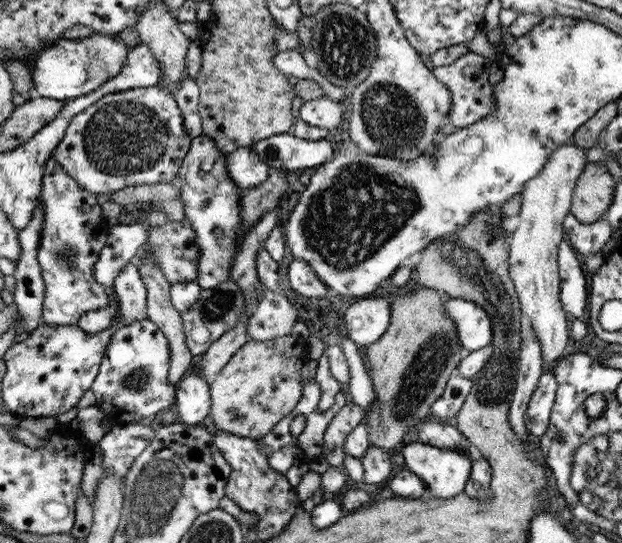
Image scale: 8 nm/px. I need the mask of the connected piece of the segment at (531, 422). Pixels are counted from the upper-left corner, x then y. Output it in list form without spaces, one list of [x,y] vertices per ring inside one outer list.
[[[551,371],[544,372],[538,380],[538,385],[533,391],[529,406],[526,410],[526,425],[529,432],[541,437],[549,428],[550,414],[556,397],[556,383]]]

